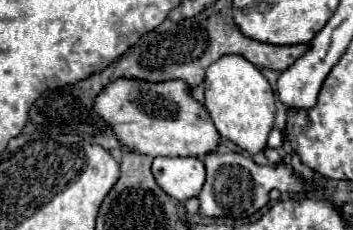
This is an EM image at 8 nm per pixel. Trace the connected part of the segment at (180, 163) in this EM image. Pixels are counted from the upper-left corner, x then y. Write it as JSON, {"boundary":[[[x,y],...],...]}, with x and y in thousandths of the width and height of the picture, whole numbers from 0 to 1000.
{"boundary":[[[439,683],[433,761],[473,848],[518,883],[564,857],[581,796],[581,717],[564,683]]]}

